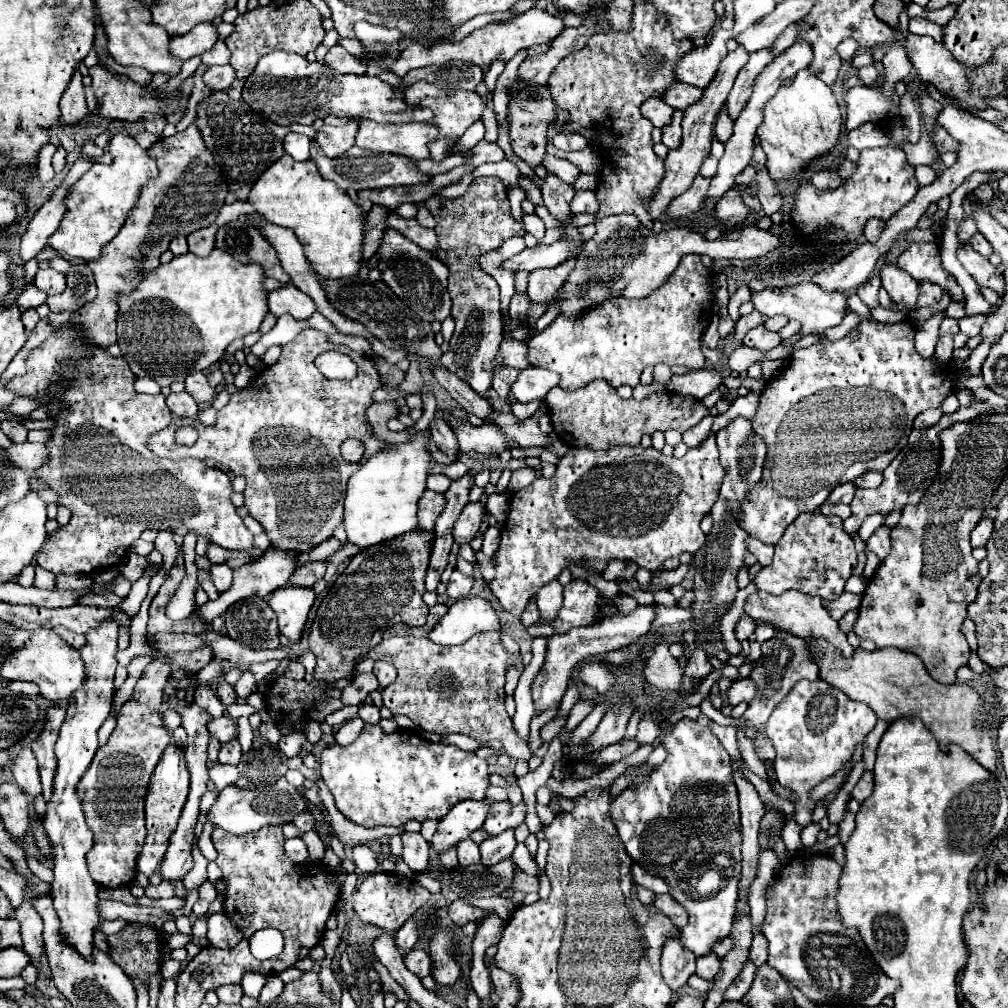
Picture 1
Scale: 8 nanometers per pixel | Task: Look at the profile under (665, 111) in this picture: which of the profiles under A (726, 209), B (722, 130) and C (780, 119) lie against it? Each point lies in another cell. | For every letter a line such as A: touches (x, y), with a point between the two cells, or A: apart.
A: apart
B: apart
C: apart

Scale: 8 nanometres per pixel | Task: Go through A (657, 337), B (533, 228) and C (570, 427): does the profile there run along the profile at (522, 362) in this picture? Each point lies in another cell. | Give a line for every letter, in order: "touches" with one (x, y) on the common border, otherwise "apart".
A: touches (528, 352)
B: apart
C: apart

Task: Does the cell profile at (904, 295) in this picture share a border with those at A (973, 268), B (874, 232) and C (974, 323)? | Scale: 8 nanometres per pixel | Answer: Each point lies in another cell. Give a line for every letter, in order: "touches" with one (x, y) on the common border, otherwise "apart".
A: apart
B: apart
C: apart

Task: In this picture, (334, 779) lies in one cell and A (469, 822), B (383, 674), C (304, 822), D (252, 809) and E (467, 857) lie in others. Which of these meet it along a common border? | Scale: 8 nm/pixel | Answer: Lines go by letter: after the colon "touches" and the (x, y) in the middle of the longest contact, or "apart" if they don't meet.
A: touches (461, 800)
B: apart
C: apart
D: apart
E: apart

